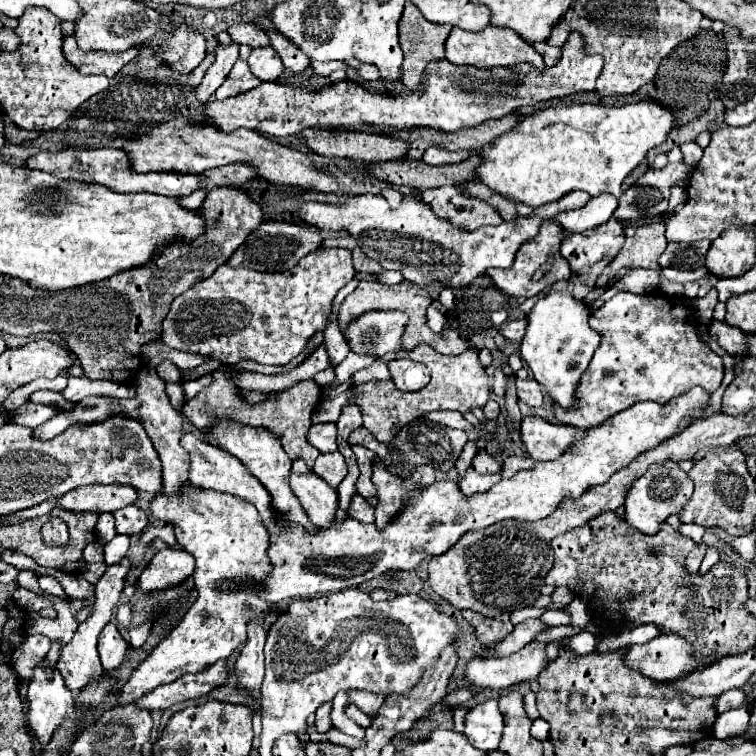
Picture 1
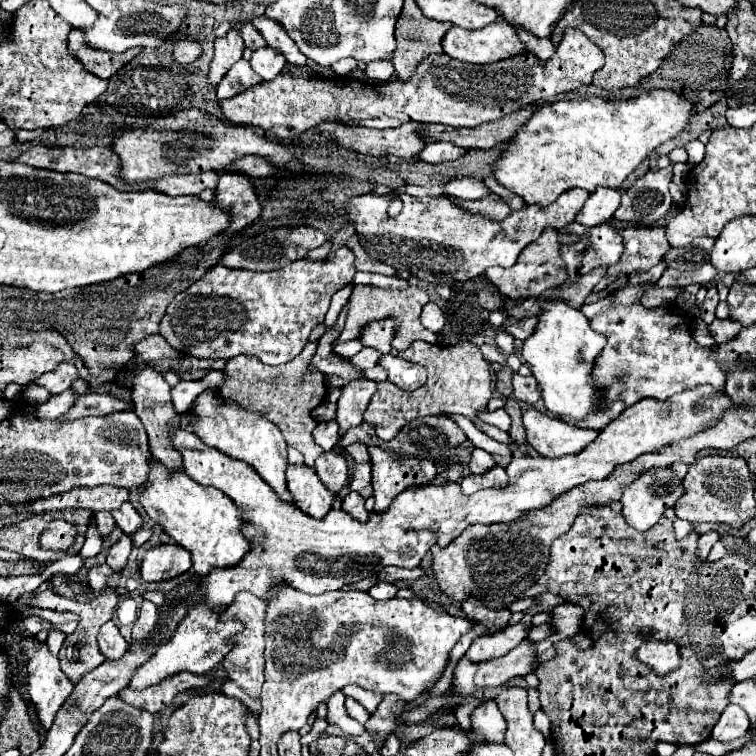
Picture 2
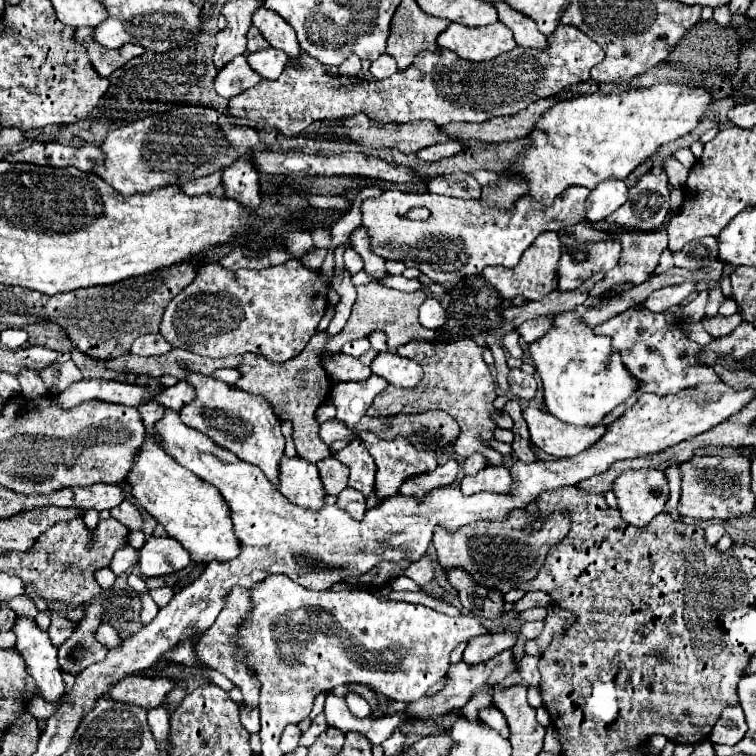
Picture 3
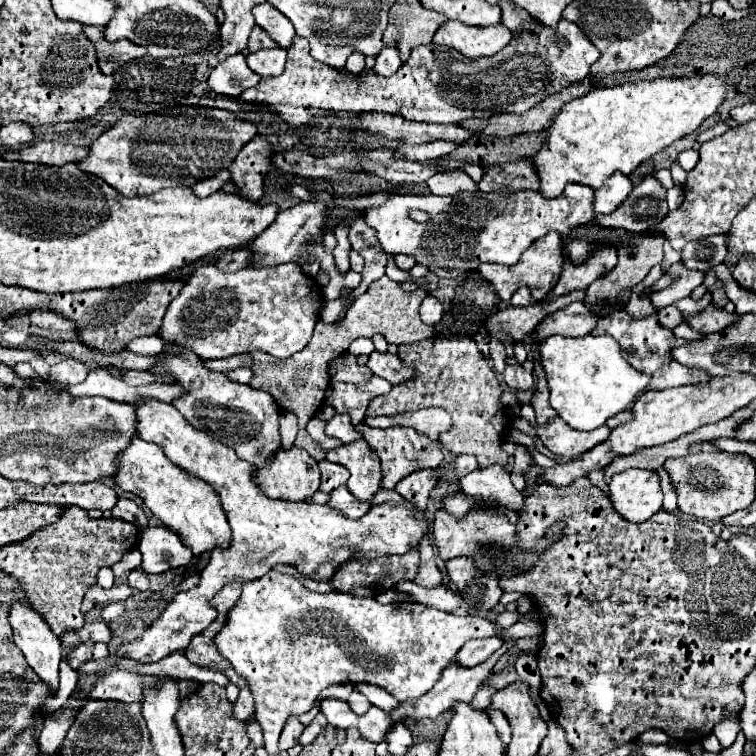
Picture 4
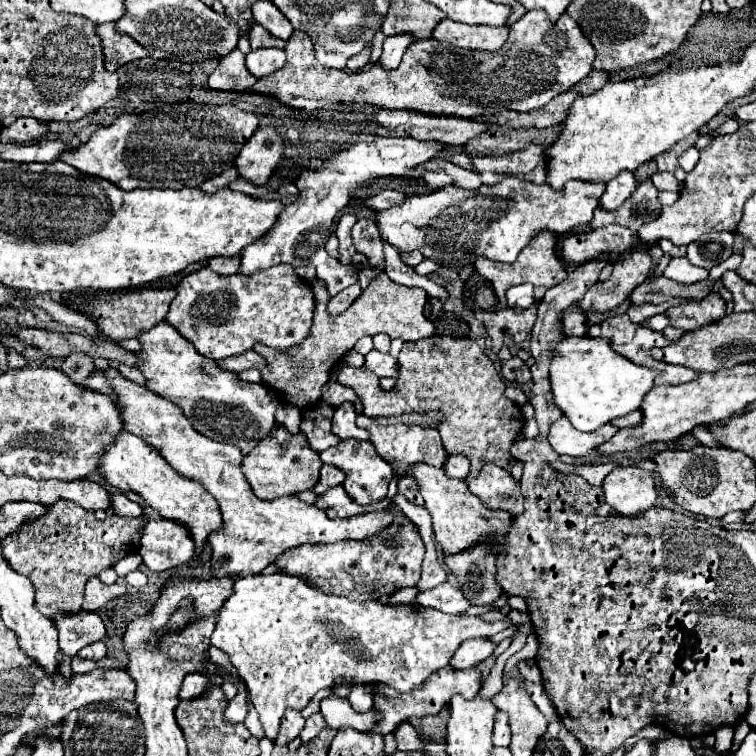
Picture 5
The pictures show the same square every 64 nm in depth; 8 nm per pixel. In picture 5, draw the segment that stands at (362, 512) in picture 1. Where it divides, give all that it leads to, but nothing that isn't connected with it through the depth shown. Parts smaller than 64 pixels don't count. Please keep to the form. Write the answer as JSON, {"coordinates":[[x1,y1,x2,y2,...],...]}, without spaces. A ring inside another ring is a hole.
{"coordinates":[[342,486,330,488,328,492,320,494,314,504,320,506,320,508,324,508,324,512,328,512,328,516,332,516,332,518,350,518,350,516,356,516,356,514,364,514,364,512,374,510,372,504,370,504,370,506,358,506,358,504,344,492]]}

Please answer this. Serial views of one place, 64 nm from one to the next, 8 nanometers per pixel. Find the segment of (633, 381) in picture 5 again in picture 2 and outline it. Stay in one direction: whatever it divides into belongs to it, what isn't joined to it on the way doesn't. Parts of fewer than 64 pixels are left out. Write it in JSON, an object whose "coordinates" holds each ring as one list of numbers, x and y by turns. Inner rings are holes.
{"coordinates":[[554,300,554,302,544,302,542,304,542,312,538,314,538,328,536,332,524,342,524,348,522,348,522,360,528,362,534,378,538,380,540,384,540,390,542,390,542,400,548,408,548,412,556,414,556,416,568,416,572,420,582,420,586,414,590,414,594,408,600,408,600,406,610,406,614,400,620,398,620,392,622,392,622,386,624,382,622,380,614,380,612,386,608,388,596,388,592,384,592,368,596,364,596,356,604,350,604,344,606,344,606,338,598,332,594,332,590,328,590,322,588,318,578,310,578,308,570,308,564,300]]}

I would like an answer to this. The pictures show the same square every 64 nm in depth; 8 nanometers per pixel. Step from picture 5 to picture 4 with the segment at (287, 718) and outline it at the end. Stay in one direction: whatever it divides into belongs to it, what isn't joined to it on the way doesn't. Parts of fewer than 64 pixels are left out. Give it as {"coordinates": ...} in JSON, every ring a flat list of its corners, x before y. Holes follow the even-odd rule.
{"coordinates":[[292,716,292,720,288,720,288,722,284,724,284,730,282,730,282,734,280,734,280,750,292,748,292,746,298,742,302,730,304,730,304,724,302,724,296,716]]}

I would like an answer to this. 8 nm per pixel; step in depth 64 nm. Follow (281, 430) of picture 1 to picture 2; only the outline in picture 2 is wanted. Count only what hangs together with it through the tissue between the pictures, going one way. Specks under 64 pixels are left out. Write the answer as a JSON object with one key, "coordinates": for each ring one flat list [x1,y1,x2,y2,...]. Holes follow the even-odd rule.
{"coordinates":[[308,342,294,360,282,366,260,364,260,360,256,360,254,356,236,356,228,360,224,368,226,382,218,388,224,398,238,400,244,408,264,412,282,430,286,444,304,454,304,462,308,466,314,466,314,460,324,454,324,450,312,440,312,432,316,428,316,420,312,420,312,410,326,398,328,390,324,374,310,368,316,348,318,342]]}

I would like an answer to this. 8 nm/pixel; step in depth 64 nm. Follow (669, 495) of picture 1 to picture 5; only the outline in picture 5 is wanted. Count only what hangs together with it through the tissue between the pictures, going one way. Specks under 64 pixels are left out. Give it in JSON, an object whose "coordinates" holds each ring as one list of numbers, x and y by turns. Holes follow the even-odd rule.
{"coordinates":[[616,466,602,482,606,502,622,516,636,516,656,504,656,478,642,468]]}

